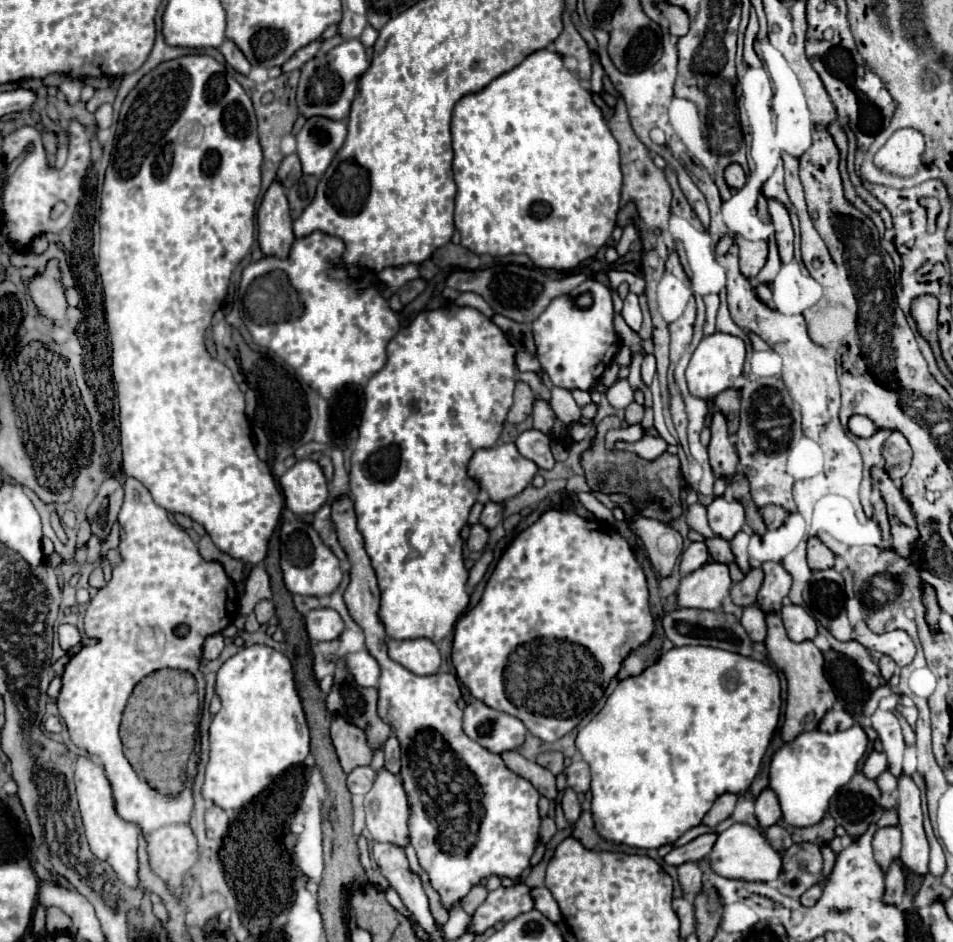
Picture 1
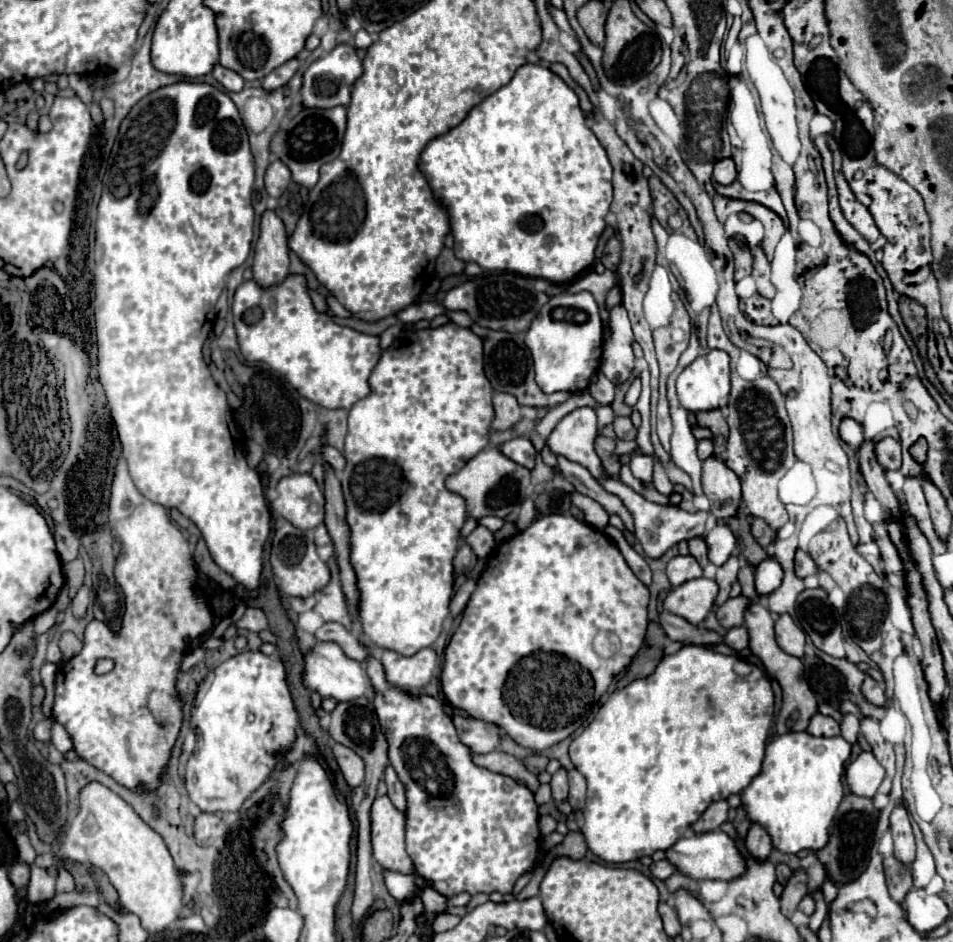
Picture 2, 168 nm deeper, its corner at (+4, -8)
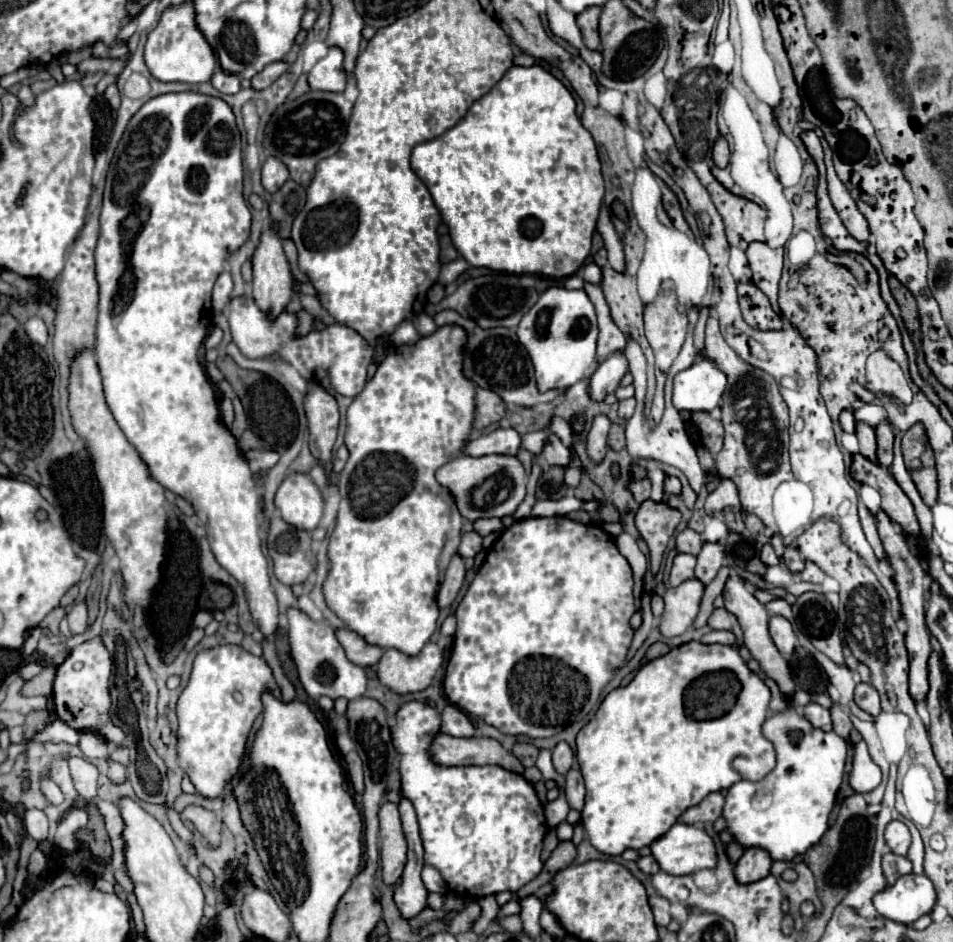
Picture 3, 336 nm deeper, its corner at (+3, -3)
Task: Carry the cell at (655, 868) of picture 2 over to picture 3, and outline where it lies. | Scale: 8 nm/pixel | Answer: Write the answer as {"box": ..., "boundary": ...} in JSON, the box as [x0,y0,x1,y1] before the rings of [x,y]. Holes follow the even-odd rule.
{"box":[638,855,660,875],"boundary":[[[650,855],[650,857],[640,857],[640,859],[638,859],[638,867],[640,867],[644,873],[648,873],[648,875],[654,875],[654,873],[660,871],[660,865],[656,863],[656,859],[652,859],[652,855]]]}

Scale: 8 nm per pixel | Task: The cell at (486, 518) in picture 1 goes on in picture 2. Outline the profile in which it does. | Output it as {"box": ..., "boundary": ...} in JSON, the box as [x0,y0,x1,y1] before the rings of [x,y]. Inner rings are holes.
{"box":[467,526,495,558],"boundary":[[[477,526],[467,538],[467,544],[471,546],[471,550],[475,552],[477,558],[487,558],[495,546],[495,540],[493,540],[493,534],[485,528],[485,526]]]}

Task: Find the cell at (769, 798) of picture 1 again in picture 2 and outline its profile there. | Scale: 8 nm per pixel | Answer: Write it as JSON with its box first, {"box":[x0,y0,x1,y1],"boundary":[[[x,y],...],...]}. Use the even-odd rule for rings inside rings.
{"box":[745,824,773,862],"boundary":[[[753,824],[753,826],[749,828],[747,838],[745,838],[745,848],[747,848],[747,852],[749,852],[755,860],[763,862],[763,860],[769,858],[769,852],[771,852],[773,846],[771,846],[771,840],[769,840],[767,832],[765,832],[759,824]]]}

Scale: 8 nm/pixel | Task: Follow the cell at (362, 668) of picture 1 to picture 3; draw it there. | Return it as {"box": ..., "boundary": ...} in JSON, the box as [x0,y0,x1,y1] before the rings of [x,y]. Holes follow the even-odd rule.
{"box":[288,609,366,699],"boundary":[[[288,609],[288,637],[292,647],[292,659],[298,669],[298,677],[302,687],[312,699],[318,699],[320,695],[326,695],[330,699],[358,699],[366,691],[366,671],[360,665],[354,665],[346,659],[342,645],[338,643],[334,629],[324,623],[314,623],[298,609]]]}

